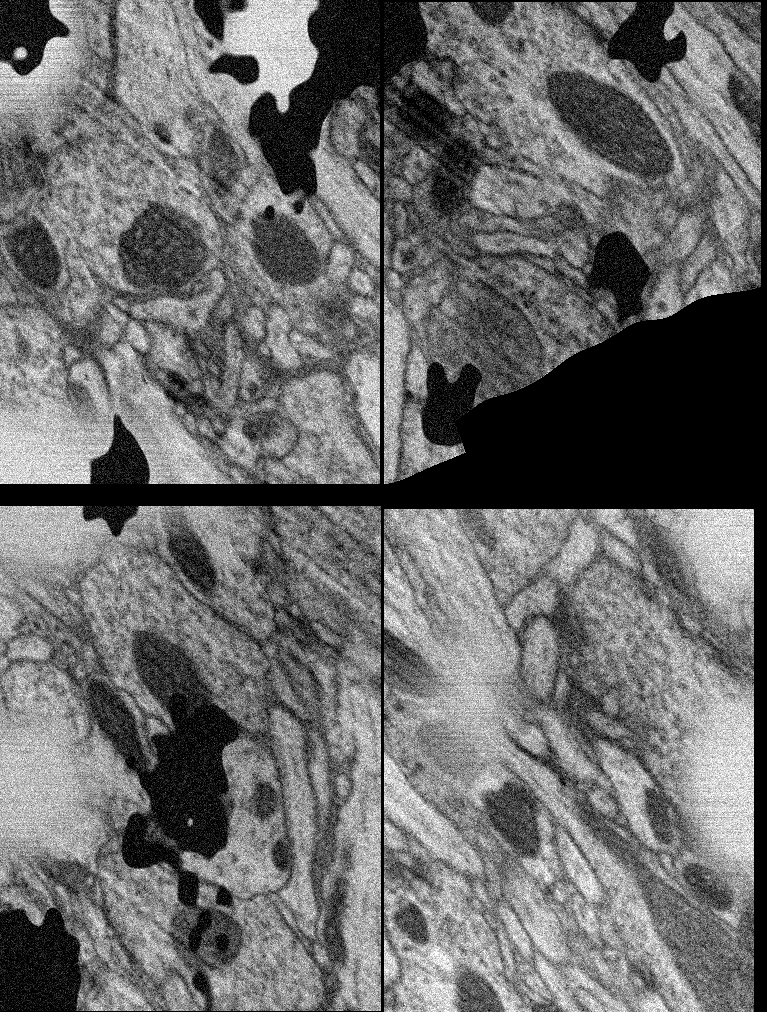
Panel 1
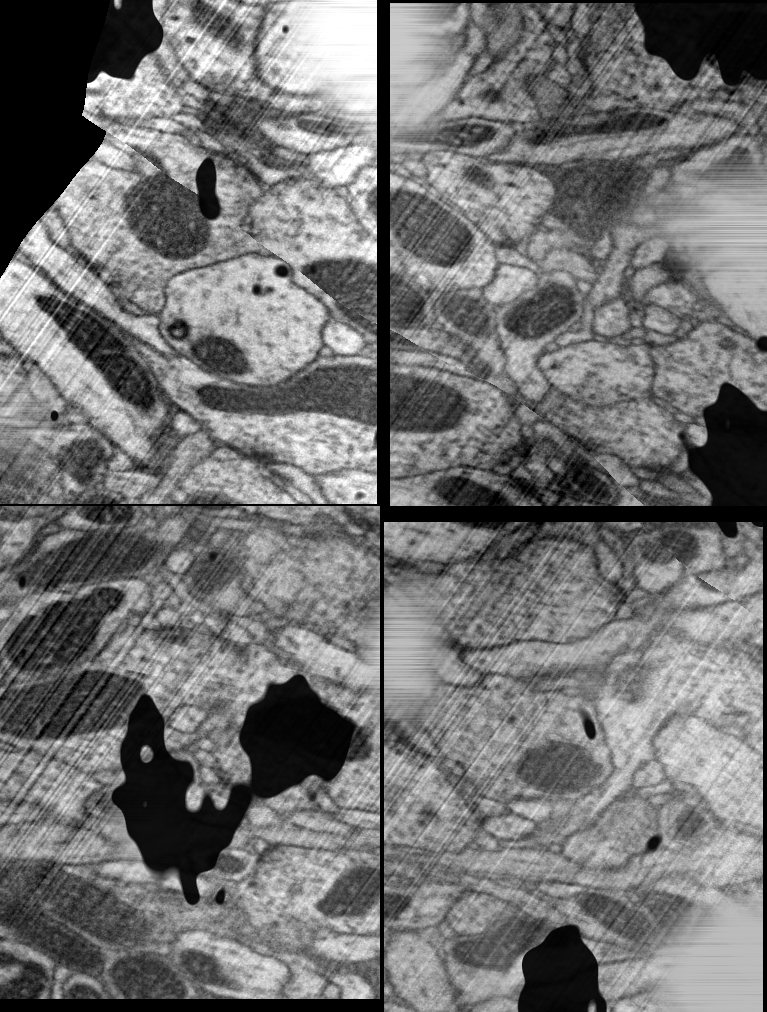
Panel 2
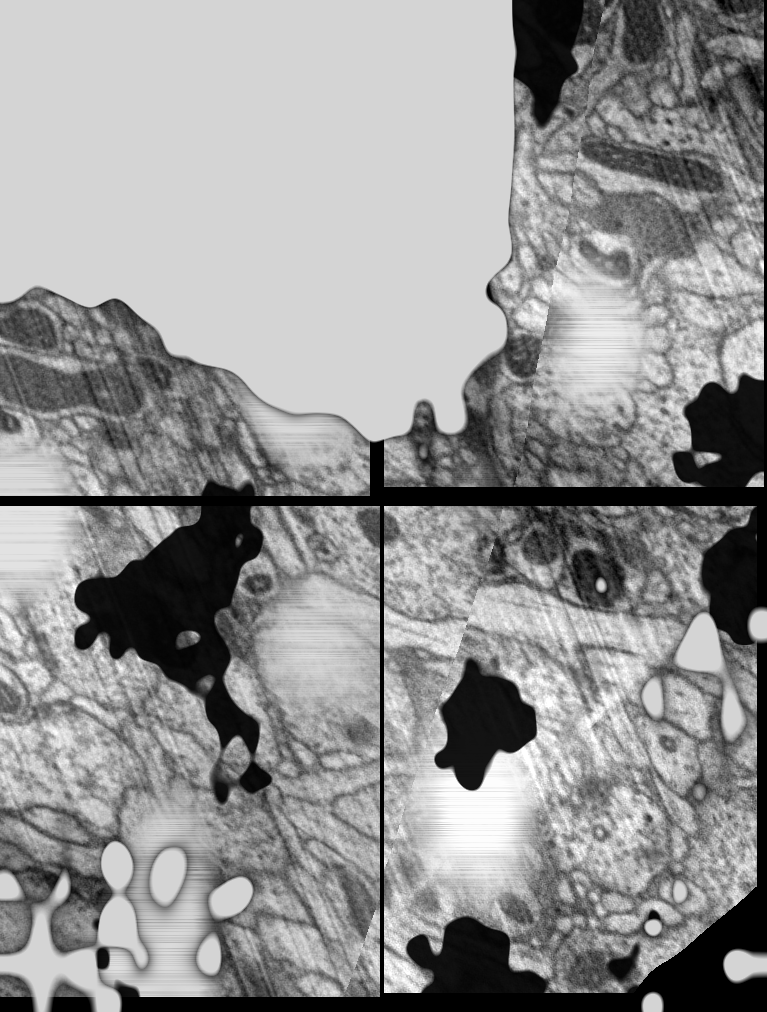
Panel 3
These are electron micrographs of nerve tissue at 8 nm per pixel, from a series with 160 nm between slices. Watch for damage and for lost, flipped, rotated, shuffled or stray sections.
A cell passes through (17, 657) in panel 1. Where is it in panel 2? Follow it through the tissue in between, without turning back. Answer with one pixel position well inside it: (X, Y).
(508, 280)

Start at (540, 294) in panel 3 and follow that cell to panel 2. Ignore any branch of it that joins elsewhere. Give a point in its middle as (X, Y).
(580, 267)

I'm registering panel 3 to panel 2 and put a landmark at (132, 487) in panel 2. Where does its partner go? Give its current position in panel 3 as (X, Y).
(73, 320)

